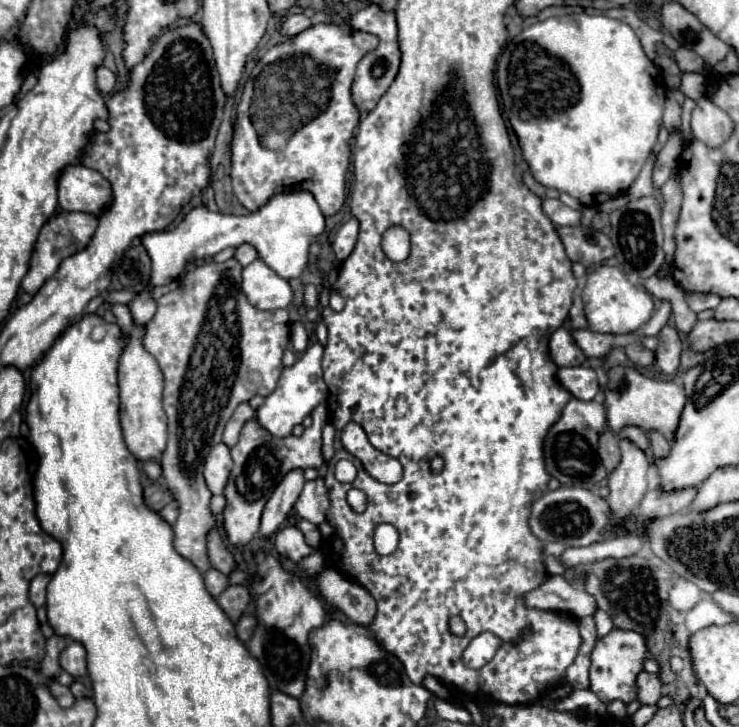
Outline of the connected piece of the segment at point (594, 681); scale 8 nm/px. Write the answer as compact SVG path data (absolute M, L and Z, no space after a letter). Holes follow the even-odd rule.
M614 629L606 637L598 639L592 655L592 667L590 667L590 691L598 695L602 703L610 703L620 699L622 703L630 703L636 699L636 675L642 671L642 663L646 659L646 645L644 637L634 631L622 631ZM634 693L634 697L632 697Z

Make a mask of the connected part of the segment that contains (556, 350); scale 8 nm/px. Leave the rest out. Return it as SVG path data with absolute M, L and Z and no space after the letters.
M560 327L552 333L550 337L550 357L558 367L568 367L568 365L582 365L584 363L584 353L580 351L580 347L576 345L576 341L572 339L570 331Z

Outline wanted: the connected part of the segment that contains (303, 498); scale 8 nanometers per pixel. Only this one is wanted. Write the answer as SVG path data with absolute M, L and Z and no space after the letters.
M316 477L314 481L308 481L304 485L294 509L302 519L308 519L316 525L326 523L328 509L330 509L330 493L322 477Z

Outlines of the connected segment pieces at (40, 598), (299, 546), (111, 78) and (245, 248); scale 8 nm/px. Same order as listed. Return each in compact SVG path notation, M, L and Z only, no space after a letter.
M36 575L30 583L30 601L34 607L42 607L46 603L46 587L50 583L50 575Z
M286 525L286 527L278 529L274 535L274 545L282 557L292 559L292 561L302 561L304 557L308 557L316 551L314 547L306 545L302 531L296 525Z
M98 67L96 83L98 83L98 89L102 93L112 93L114 85L116 85L116 75L110 69L106 69L106 67Z
M244 243L244 245L240 245L240 247L236 247L236 253L234 253L234 259L242 265L242 267L246 267L246 265L250 265L254 259L258 257L258 251L252 247L252 245L248 245L248 243Z

